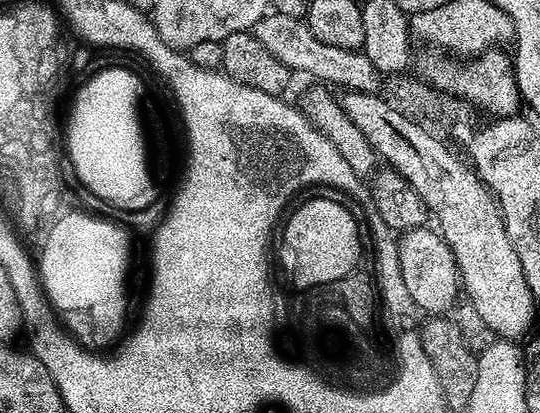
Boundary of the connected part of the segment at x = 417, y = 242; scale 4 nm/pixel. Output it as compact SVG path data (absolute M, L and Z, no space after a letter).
M432 227L406 229L398 239L398 261L401 262L401 276L405 290L413 298L414 304L422 313L432 316L444 315L453 304L461 290L461 281L453 258L452 250L442 235Z

